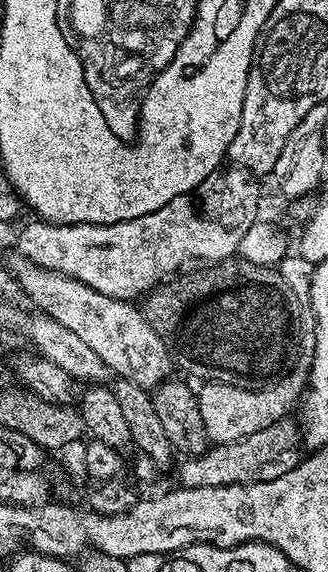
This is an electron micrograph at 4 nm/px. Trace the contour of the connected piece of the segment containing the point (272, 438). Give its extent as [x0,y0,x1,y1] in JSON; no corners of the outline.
[177,419,300,488]

